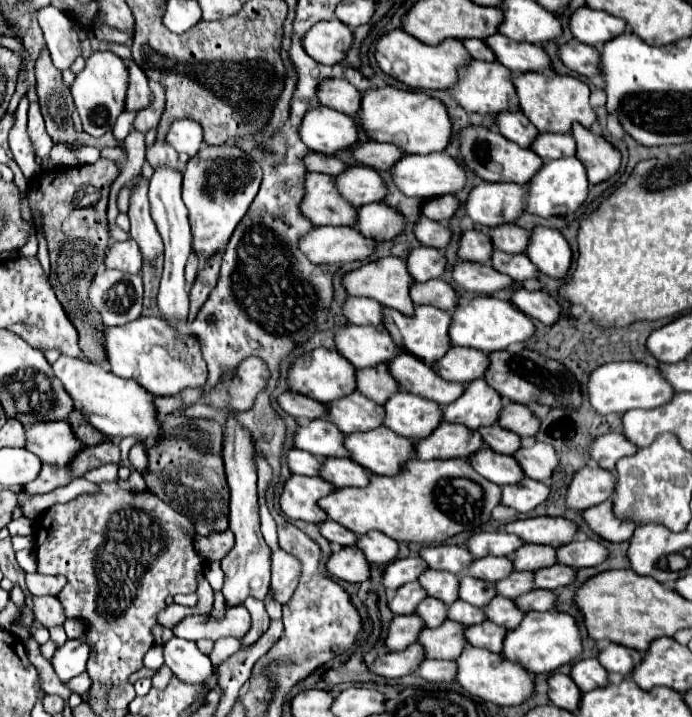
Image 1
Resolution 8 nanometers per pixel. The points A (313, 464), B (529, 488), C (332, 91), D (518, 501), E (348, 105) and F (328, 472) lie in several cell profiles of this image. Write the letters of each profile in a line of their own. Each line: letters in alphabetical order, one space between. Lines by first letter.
A
B D
C E
F

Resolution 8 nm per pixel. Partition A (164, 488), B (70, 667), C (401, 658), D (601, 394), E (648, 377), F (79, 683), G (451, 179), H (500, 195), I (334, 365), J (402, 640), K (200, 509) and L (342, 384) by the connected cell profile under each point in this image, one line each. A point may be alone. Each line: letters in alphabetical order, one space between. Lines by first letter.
A K
B
C
D E
F
G
H
I L
J

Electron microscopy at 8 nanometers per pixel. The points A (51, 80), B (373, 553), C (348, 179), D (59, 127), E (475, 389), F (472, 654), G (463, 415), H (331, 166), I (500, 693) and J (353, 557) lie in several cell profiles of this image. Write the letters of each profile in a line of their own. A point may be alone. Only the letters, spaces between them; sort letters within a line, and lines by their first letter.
A D
B
C
E G
F I
H
J

